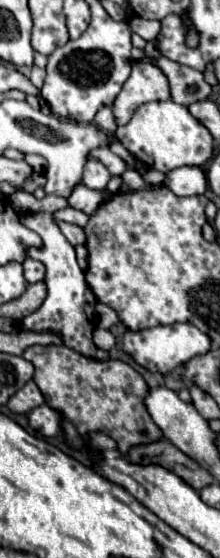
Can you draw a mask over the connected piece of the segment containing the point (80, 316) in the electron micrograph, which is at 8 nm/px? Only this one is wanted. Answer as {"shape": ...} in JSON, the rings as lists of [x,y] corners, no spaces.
{"shape":[[[22,213],[20,221],[36,231],[42,237],[42,247],[40,249],[30,249],[28,257],[38,259],[46,265],[46,277],[44,283],[48,287],[48,295],[46,301],[42,303],[42,307],[34,313],[30,313],[28,317],[24,317],[20,321],[22,329],[30,329],[30,331],[54,331],[62,337],[64,345],[86,355],[86,357],[94,357],[96,355],[96,347],[92,343],[92,331],[94,331],[94,305],[96,305],[96,297],[92,293],[92,289],[88,287],[88,281],[82,273],[82,269],[78,267],[76,261],[76,251],[74,245],[64,237],[64,233],[60,231],[60,227],[56,225],[56,219],[52,213]]]}

